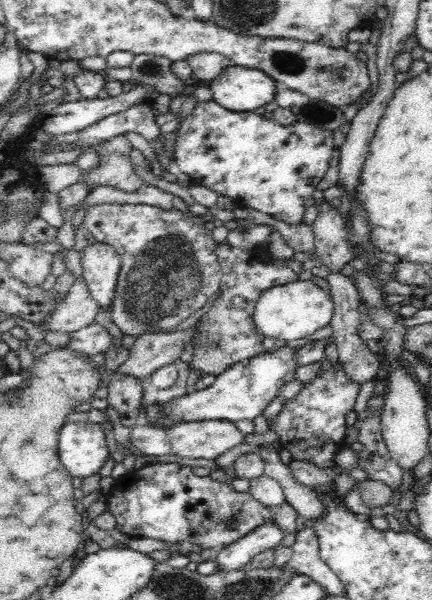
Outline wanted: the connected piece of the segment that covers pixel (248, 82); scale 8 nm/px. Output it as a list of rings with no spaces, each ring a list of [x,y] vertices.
[[[240,66],[226,67],[216,79],[210,81],[209,88],[215,103],[234,112],[255,111],[274,102],[277,95],[276,80],[272,80],[272,77],[258,69],[246,69]]]

